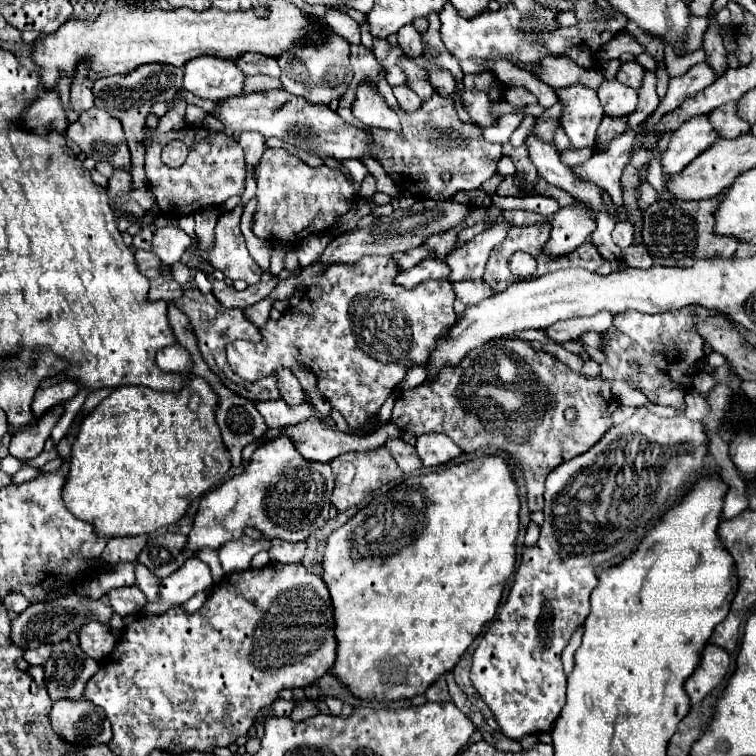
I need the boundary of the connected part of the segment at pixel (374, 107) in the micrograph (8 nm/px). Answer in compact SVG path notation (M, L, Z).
M362 84L358 88L352 112L366 126L400 130L398 114L384 102L384 98L370 84Z

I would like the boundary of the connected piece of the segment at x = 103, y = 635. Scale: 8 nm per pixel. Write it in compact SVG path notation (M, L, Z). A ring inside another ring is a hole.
M88 622L88 626L82 626L78 636L84 654L94 658L96 662L108 658L116 646L116 636L108 626L100 626L100 622Z

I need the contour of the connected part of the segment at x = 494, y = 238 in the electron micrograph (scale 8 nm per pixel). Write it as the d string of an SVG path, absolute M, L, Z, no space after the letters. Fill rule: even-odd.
M496 222L488 230L484 230L482 234L478 234L474 240L470 240L466 246L456 248L446 258L446 264L452 270L450 282L482 278L484 266L488 262L490 252L494 250L494 246L498 246L498 244L504 242L504 238L506 238L506 234L508 234L510 228L512 228L510 222Z

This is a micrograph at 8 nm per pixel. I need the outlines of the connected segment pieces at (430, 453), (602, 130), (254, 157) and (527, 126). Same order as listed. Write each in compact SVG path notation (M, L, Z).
M436 432L422 434L416 440L416 450L426 468L446 464L452 458L460 456L460 452L462 452L446 434L436 434Z
M604 118L596 136L596 150L602 150L604 146L608 146L608 142L620 136L620 132L624 130L626 130L626 118Z
M242 132L240 134L240 146L244 148L246 154L246 170L256 170L266 146L264 146L264 138L258 132Z
M527 116L523 119L520 126L512 133L510 137L510 142L514 146L522 145L525 141L526 136L531 131L534 117Z

